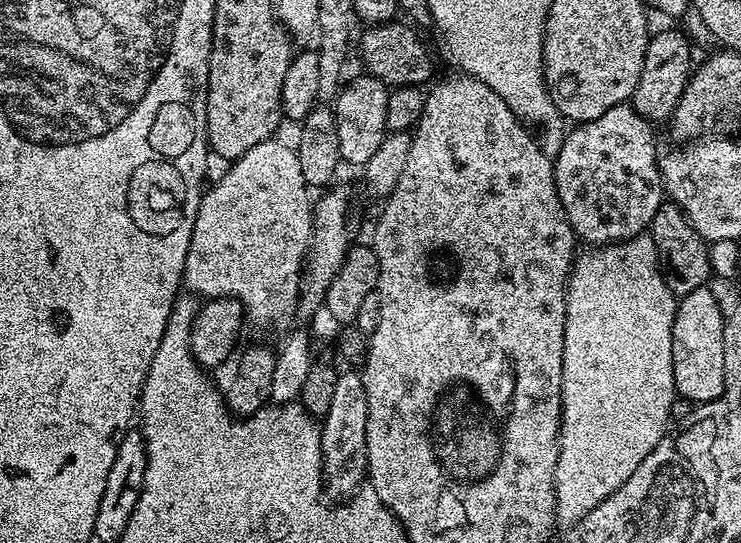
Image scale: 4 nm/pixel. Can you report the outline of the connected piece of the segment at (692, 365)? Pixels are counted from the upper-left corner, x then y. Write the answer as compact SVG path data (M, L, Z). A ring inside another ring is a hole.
M708 286L679 297L672 331L672 369L676 391L699 406L718 398L724 392L725 355L722 348L723 316L719 301Z

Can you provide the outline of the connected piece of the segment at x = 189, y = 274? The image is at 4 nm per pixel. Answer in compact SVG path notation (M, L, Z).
M280 138L263 140L258 146L254 146L238 160L231 161L228 173L221 180L215 181L201 195L200 205L196 211L194 230L190 238L190 250L186 254L186 266L184 267L184 284L189 293L200 298L213 296L234 296L237 302L244 307L246 320L249 325L256 328L268 328L273 324L280 334L287 333L293 327L292 319L300 308L300 293L302 291L302 277L306 271L308 250L312 247L312 214L314 211L313 197L308 197L310 186L306 178L302 178L302 162L298 158L295 147L290 143L283 144Z

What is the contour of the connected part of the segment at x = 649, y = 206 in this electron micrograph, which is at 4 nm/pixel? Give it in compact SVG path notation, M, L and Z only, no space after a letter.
M625 102L614 106L610 110L606 110L606 114L602 114L602 118L594 118L586 120L575 125L576 128L567 133L564 141L560 143L560 153L554 157L552 169L554 170L554 182L558 190L558 198L562 202L562 210L566 210L566 218L570 222L572 231L576 233L581 241L585 240L588 246L607 246L609 244L623 244L625 240L633 240L634 237L641 235L651 225L654 214L658 210L660 204L665 203L666 193L664 191L664 180L660 176L660 162L658 159L658 151L656 152L656 136L652 133L654 128L653 121L642 118L642 114L638 114L632 109L631 103Z

